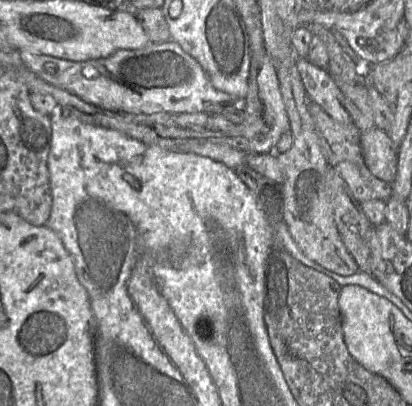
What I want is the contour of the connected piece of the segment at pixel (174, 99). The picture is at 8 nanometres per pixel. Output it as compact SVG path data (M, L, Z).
M172 40L163 43L150 42L140 49L120 49L104 58L79 62L35 54L26 49L18 52L25 67L45 82L69 91L87 103L112 111L134 114L202 112L213 115L220 111L224 103L236 101L229 94L216 89L201 65Z

